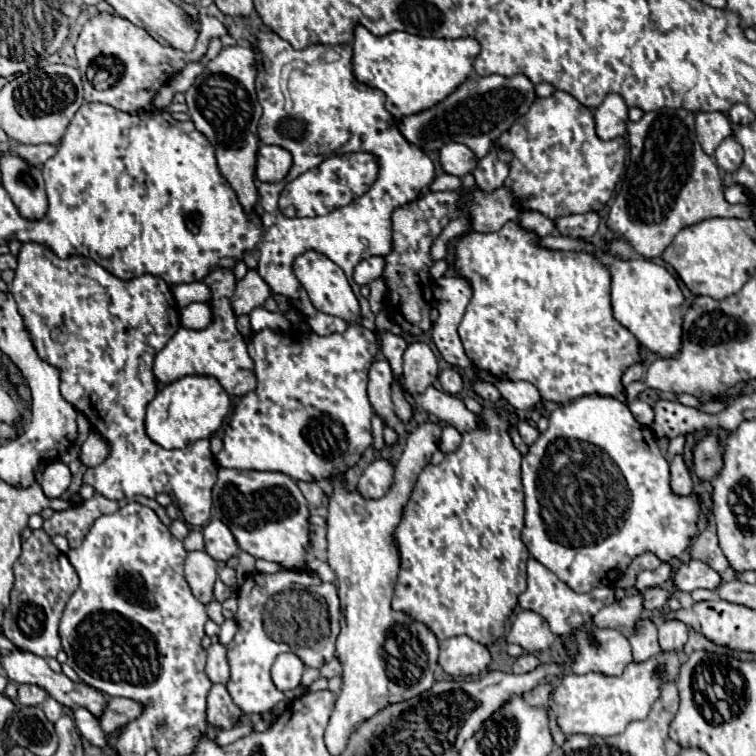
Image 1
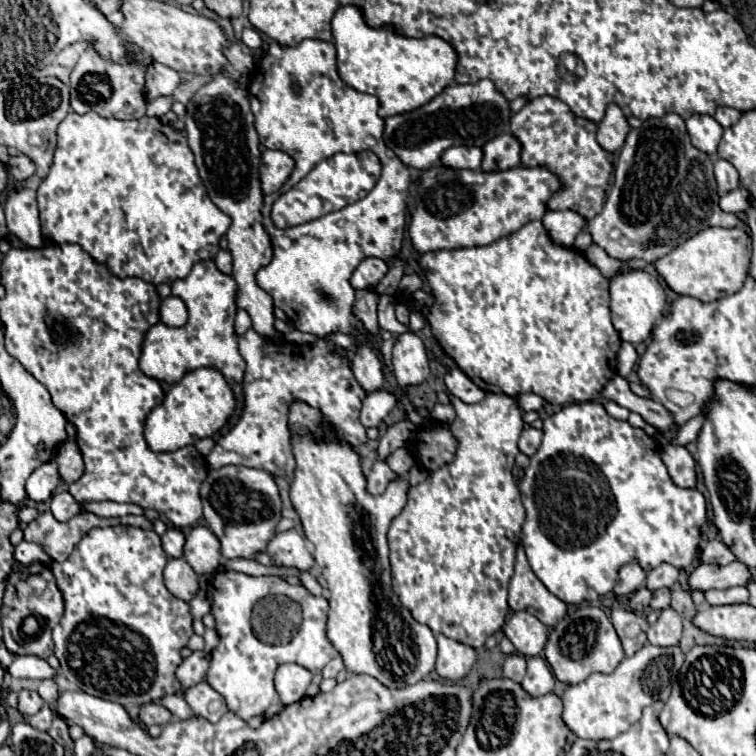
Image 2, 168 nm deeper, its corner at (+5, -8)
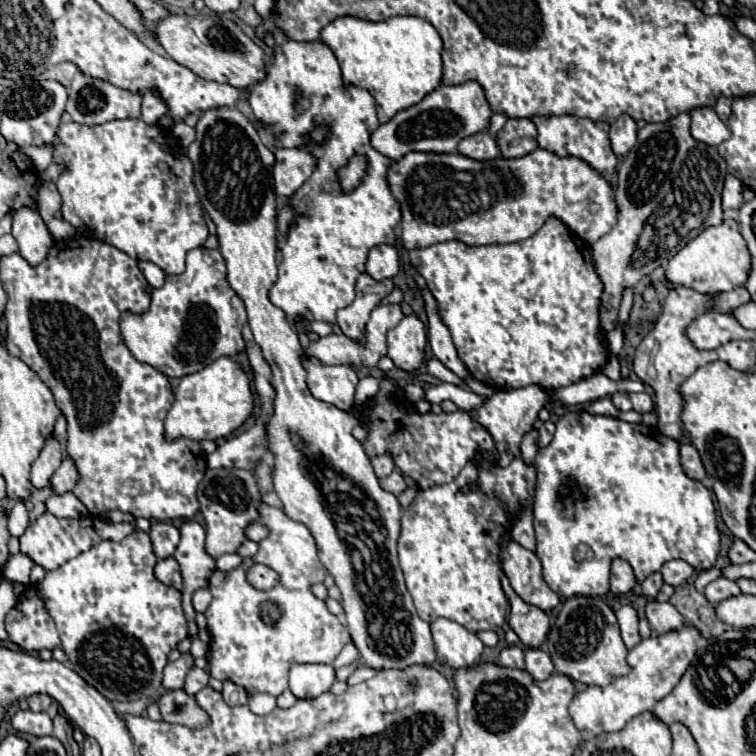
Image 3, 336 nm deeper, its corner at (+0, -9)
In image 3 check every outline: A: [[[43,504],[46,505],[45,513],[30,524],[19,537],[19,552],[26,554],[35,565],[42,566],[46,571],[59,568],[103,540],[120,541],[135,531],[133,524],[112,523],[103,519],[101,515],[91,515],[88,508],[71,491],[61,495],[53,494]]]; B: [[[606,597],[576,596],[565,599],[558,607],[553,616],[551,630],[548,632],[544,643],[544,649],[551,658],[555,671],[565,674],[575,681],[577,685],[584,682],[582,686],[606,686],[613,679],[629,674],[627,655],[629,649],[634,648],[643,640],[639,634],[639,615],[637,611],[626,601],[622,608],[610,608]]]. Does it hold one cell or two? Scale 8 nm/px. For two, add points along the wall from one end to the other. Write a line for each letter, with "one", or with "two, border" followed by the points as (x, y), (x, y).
A: two, border (45, 511), (58, 517), (69, 518), (90, 515)
B: two, border (616, 608), (614, 615), (621, 640), (628, 649)

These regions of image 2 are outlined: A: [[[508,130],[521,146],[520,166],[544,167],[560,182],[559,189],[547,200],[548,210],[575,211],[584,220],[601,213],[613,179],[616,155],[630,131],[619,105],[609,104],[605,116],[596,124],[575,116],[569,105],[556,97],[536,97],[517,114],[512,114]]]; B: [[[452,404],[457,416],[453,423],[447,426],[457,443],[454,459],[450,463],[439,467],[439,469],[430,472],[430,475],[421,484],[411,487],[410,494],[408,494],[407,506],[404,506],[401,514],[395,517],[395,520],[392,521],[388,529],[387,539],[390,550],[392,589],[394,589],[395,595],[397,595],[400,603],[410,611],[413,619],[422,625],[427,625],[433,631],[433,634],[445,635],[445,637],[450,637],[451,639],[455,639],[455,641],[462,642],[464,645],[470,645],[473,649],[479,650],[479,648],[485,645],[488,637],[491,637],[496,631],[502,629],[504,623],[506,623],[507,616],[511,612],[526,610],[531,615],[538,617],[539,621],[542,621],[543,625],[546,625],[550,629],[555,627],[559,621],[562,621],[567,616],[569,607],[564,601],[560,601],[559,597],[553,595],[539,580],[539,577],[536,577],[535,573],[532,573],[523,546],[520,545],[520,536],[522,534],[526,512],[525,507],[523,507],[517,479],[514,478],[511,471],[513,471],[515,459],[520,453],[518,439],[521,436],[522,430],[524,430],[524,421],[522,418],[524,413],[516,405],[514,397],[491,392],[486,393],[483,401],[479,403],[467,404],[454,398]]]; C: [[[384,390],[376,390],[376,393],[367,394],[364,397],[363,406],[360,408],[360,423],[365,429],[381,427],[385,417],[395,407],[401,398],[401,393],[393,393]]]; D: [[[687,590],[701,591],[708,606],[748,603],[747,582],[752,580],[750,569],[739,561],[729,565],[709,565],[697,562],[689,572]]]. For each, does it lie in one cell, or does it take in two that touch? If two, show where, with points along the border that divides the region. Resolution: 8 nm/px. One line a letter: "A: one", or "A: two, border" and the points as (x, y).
A: two, border (596, 124), (596, 141), (615, 155)
B: two, border (519, 543), (515, 549), (513, 571), (507, 585), (507, 603), (511, 611)
C: one
D: two, border (745, 586), (733, 585), (724, 589), (709, 589), (704, 594)

